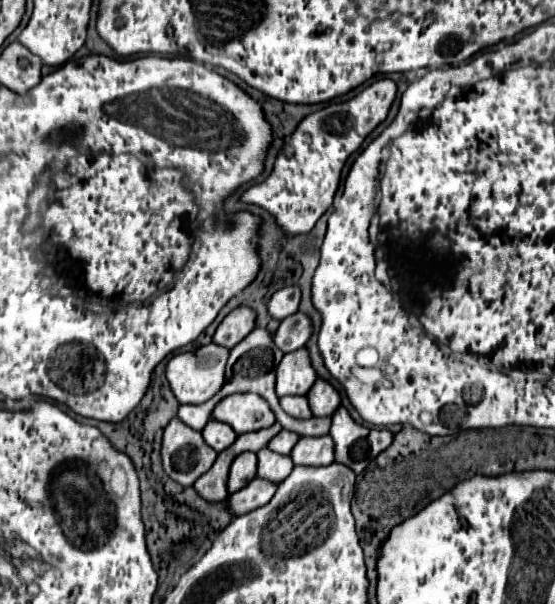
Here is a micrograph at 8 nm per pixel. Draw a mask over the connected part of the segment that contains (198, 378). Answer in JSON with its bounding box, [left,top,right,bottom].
[167,345,229,403]

